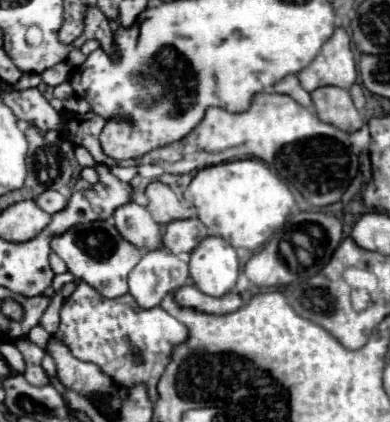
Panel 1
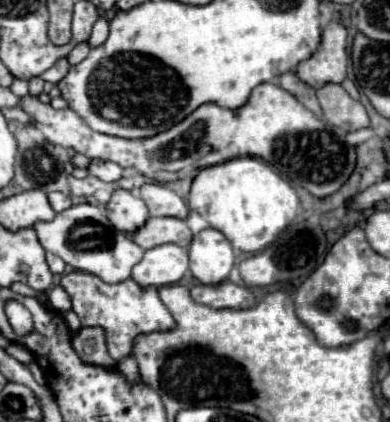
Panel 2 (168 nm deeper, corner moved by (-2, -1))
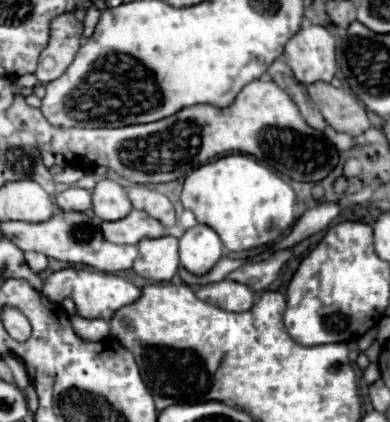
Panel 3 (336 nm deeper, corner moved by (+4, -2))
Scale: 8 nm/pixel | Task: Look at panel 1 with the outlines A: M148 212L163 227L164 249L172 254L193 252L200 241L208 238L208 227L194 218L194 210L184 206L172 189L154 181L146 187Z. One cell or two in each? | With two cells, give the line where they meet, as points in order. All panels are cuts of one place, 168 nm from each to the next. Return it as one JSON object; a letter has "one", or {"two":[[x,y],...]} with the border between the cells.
{"A":{"two":[[193,218],[170,221],[162,226]]}}

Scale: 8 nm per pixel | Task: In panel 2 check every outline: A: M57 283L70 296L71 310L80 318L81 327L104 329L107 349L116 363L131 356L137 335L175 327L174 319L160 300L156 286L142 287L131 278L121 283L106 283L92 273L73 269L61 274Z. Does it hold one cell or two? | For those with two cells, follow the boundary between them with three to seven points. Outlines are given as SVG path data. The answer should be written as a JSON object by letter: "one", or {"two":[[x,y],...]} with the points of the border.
{"A":"one"}

